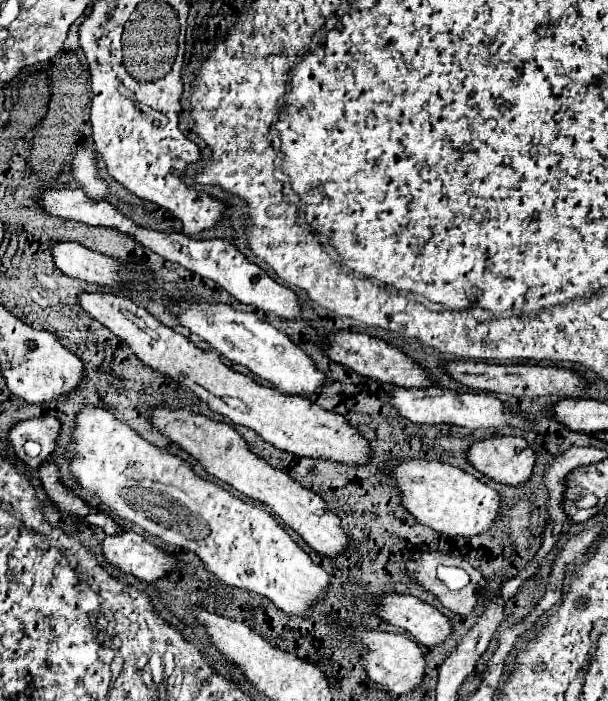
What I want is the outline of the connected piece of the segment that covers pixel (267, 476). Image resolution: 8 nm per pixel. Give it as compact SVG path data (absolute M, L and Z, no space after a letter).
M158 407L150 411L150 421L162 435L178 443L186 453L198 459L202 467L208 471L208 475L228 483L244 497L268 505L274 511L274 515L278 515L320 555L338 557L350 545L348 535L340 527L340 519L326 507L326 503L314 491L294 481L286 471L280 471L272 467L268 461L254 455L248 449L242 435L236 433L236 429L230 427L228 423L214 421L210 417L196 415L186 409L182 411L182 409L166 409L166 407Z

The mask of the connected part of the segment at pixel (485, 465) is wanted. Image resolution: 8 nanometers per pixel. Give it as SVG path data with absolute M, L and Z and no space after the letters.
M492 435L482 441L474 441L466 459L476 471L504 485L524 483L536 461L528 443L522 437L512 435Z

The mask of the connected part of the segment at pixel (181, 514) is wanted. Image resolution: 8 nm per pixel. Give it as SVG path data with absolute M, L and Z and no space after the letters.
M84 407L78 413L72 449L68 455L72 455L70 469L80 481L82 489L96 493L120 519L140 525L144 531L160 537L170 545L194 551L202 563L226 585L242 585L242 589L248 591L260 589L260 595L268 597L278 609L292 615L306 615L312 601L318 599L322 591L326 591L330 581L328 573L290 539L290 535L276 523L270 513L258 505L242 501L212 481L200 479L184 459L148 443L128 425L118 421L110 411Z

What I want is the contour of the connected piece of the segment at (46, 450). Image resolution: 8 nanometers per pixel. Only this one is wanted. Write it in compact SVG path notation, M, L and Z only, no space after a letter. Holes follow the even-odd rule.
M44 415L38 419L28 419L22 421L18 425L12 425L10 429L10 445L14 447L16 455L20 459L24 459L26 465L30 465L32 469L40 467L56 449L56 441L58 441L58 433L60 433L60 419L56 419L54 415ZM26 441L36 441L42 451L38 457L30 457L24 449Z

